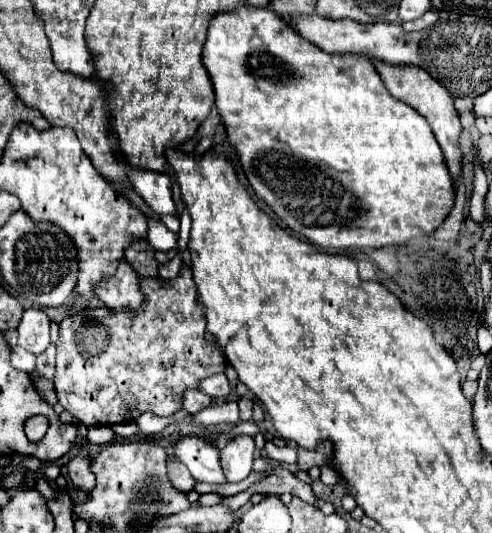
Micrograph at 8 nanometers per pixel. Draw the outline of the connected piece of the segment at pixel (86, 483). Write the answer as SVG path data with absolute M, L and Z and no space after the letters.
M81 450L71 462L69 462L69 478L77 490L83 494L91 494L95 488L95 474L89 468L91 458L87 456L87 450Z

